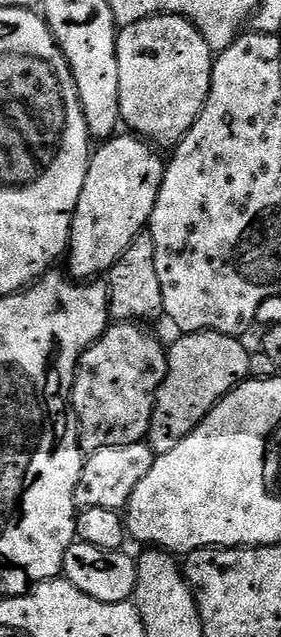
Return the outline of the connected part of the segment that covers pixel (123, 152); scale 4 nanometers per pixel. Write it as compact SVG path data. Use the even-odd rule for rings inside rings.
M135 134L113 135L91 153L86 182L72 215L72 237L68 239L67 275L77 282L88 282L107 274L124 251L148 227L158 190L164 181L165 161L147 140Z

